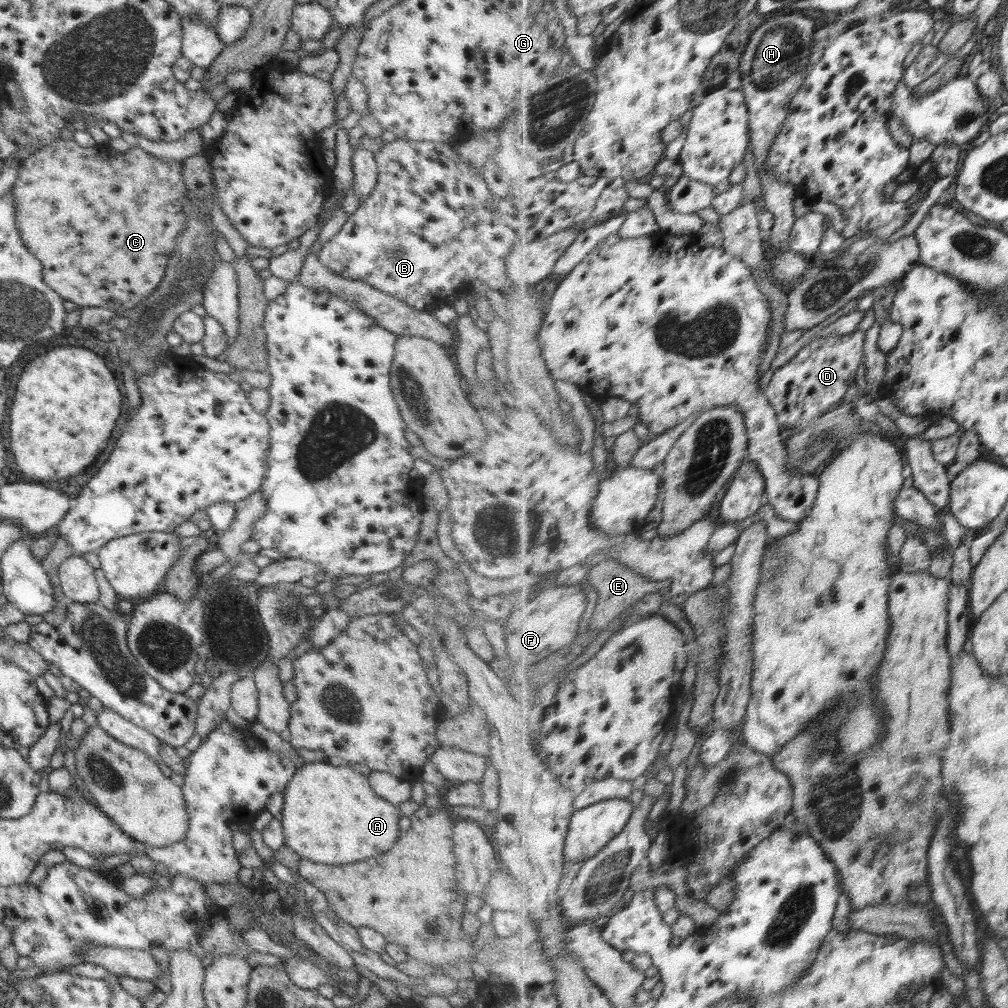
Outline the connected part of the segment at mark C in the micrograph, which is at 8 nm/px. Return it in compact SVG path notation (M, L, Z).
M62 140L43 146L20 162L20 174L11 187L16 209L16 228L22 243L42 263L44 282L65 300L74 302L78 307L102 307L115 311L134 308L156 290L164 278L167 264L175 252L176 238L185 229L187 218L183 212L183 203L187 194L184 165L176 160L158 158L145 152L139 146L131 147L124 153L116 152L109 145L96 145L91 148L79 146L74 140Z

